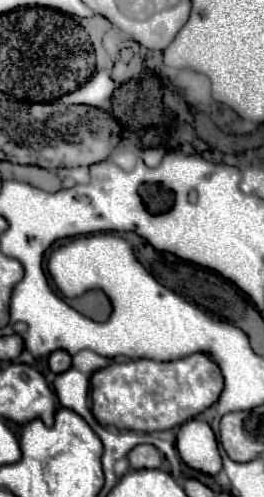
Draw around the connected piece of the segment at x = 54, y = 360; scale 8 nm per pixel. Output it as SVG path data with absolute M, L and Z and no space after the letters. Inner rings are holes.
M55 351L49 357L49 367L53 373L63 373L65 369L71 367L71 355L65 351Z

